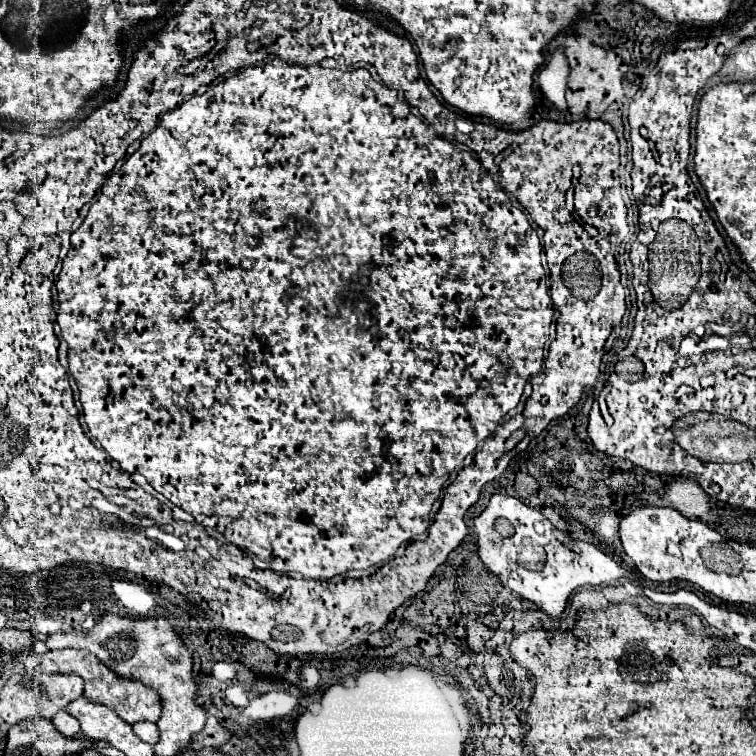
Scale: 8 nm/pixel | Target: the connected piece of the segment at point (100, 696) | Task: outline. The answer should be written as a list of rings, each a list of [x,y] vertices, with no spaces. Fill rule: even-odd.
[[[78,650],[50,652],[50,670],[60,672],[60,674],[80,674],[80,678],[84,678],[84,698],[112,708],[128,724],[136,724],[142,720],[156,722],[160,718],[160,696],[154,690],[146,688],[144,684],[136,680],[126,680],[126,678],[116,676],[112,670],[100,664],[94,656],[84,656]]]

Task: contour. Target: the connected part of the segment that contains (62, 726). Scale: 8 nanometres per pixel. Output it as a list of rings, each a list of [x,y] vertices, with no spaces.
[[[60,710],[60,714],[56,714],[52,718],[52,724],[56,724],[56,730],[60,730],[60,734],[64,734],[68,738],[78,736],[78,732],[80,732],[78,720],[74,716],[70,716],[66,710]]]

